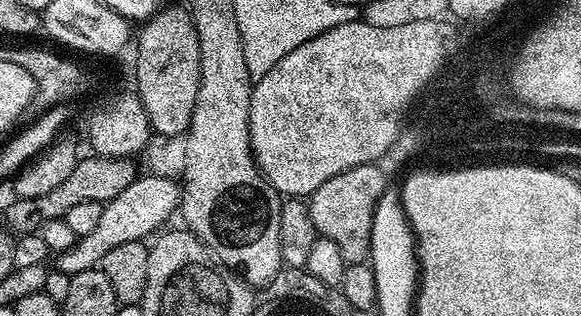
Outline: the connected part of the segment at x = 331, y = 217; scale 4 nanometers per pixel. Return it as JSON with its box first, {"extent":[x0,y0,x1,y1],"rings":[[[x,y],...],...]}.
{"extent":[309,163,389,263],"rings":[[[362,163],[348,171],[329,177],[321,189],[309,196],[309,212],[312,223],[319,235],[329,237],[341,248],[341,257],[348,263],[365,263],[371,258],[371,234],[375,210],[383,192],[387,190],[389,180],[375,163]]]}

